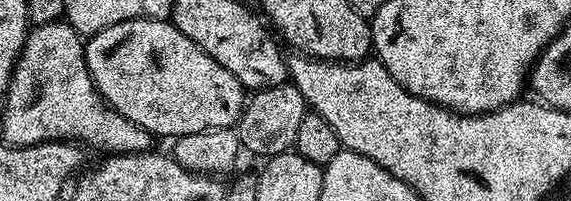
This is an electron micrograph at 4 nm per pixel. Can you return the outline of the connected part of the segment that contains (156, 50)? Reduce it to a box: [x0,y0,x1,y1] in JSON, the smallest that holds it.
[85,18,247,140]

